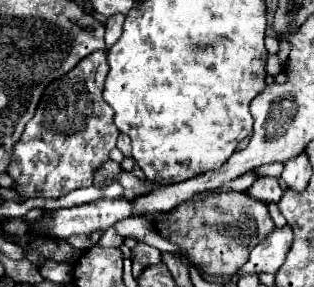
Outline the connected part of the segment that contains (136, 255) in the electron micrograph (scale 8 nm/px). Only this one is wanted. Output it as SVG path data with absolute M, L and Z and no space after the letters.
M137 243L137 245L131 249L131 252L132 259L138 261L144 267L162 263L161 252L157 248L145 243Z

